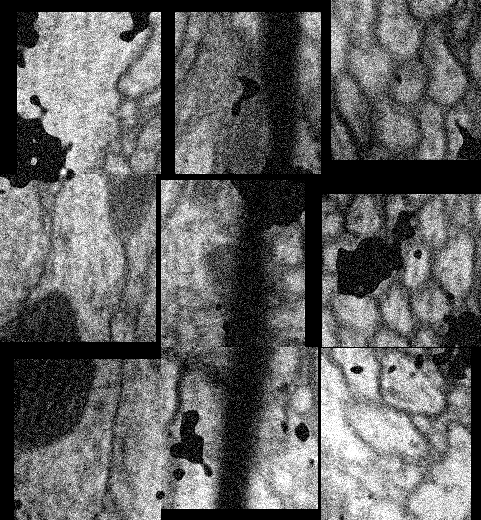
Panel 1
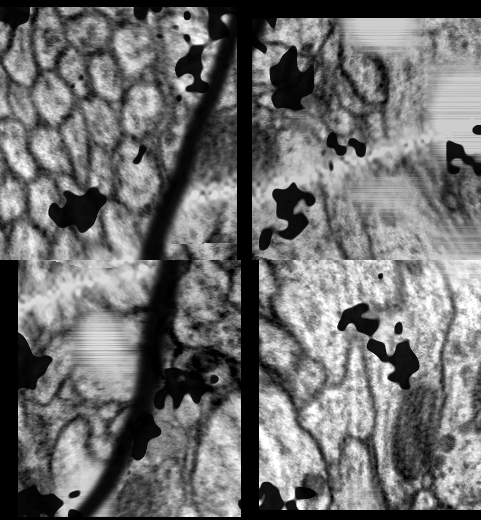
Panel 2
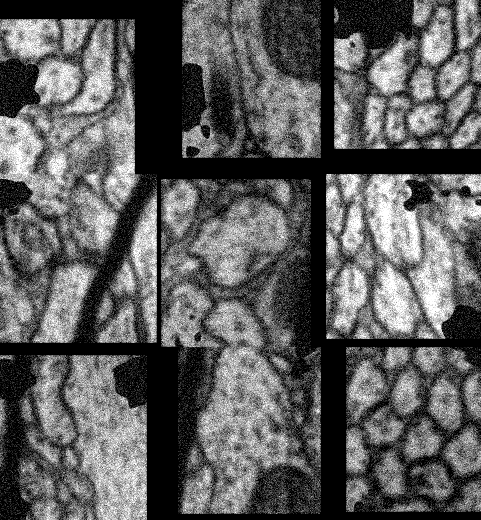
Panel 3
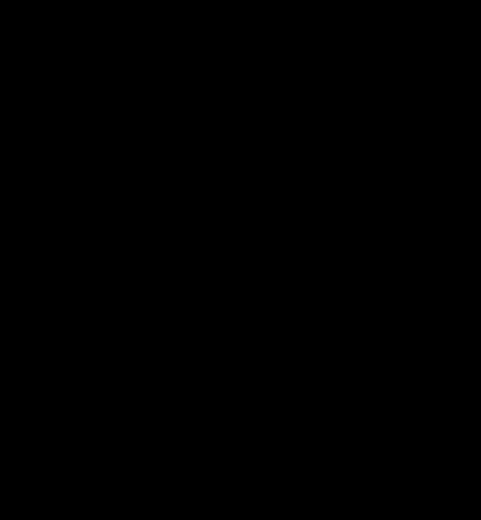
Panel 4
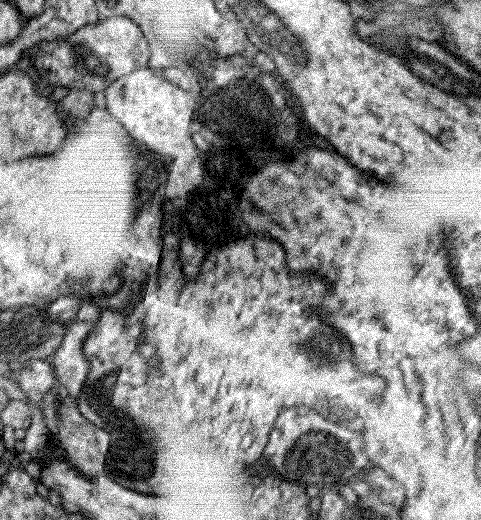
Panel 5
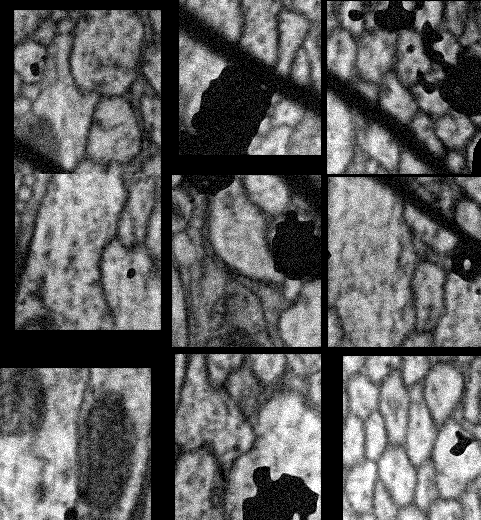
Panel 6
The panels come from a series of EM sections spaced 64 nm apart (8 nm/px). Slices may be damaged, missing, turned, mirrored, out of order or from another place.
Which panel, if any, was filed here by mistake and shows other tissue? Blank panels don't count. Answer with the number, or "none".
5

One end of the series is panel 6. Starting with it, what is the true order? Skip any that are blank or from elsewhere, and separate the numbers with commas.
6, 2, 3, 1

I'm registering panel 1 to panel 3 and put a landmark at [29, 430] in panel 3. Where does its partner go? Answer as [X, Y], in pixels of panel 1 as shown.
[181, 66]

